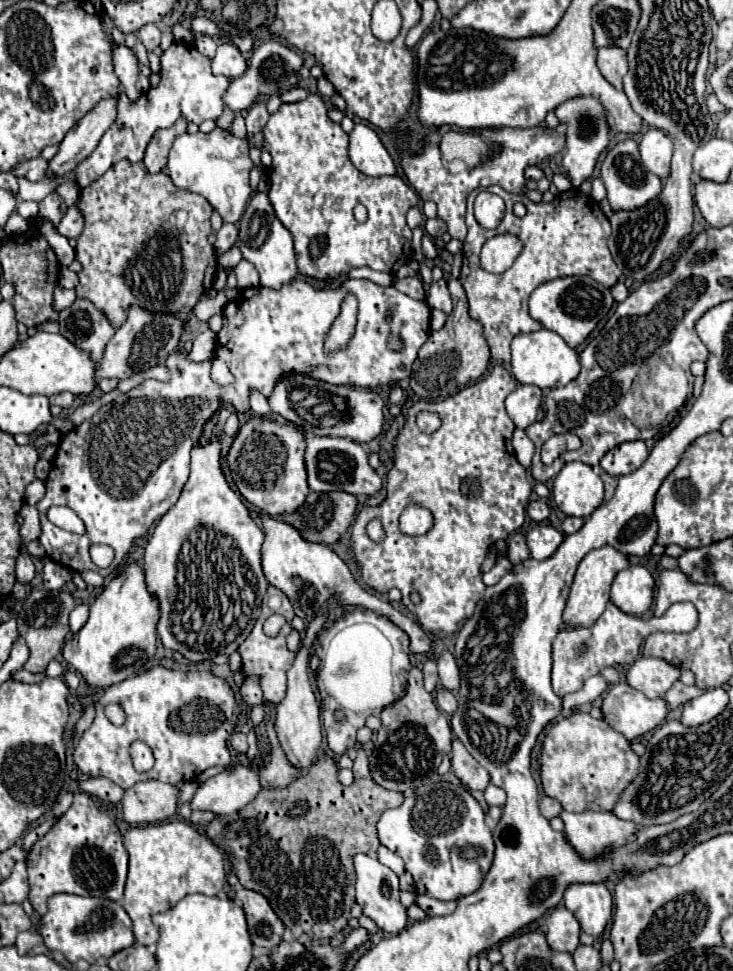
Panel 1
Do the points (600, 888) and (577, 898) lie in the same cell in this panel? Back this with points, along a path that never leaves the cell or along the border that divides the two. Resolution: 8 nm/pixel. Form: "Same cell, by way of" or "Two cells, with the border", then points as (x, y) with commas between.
Same cell, by way of (592, 889)

